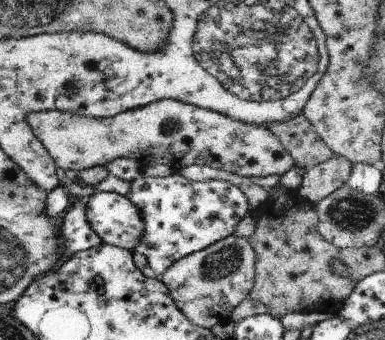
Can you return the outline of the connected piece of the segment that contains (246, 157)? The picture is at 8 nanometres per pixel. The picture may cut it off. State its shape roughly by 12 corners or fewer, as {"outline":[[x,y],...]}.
{"outline":[[174,99],[28,124],[56,167],[296,165],[265,126]]}

